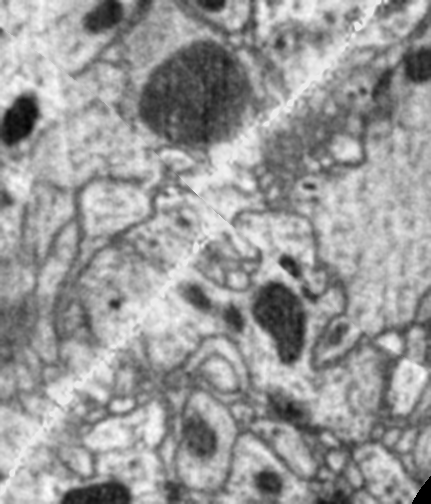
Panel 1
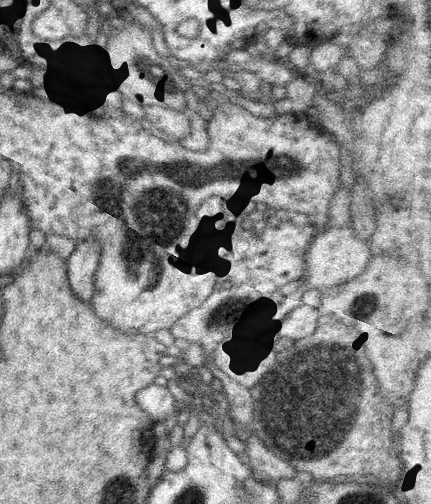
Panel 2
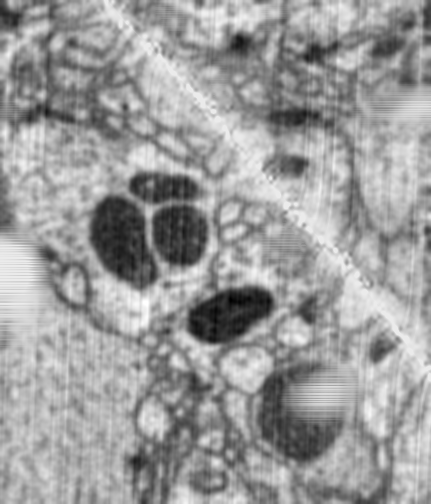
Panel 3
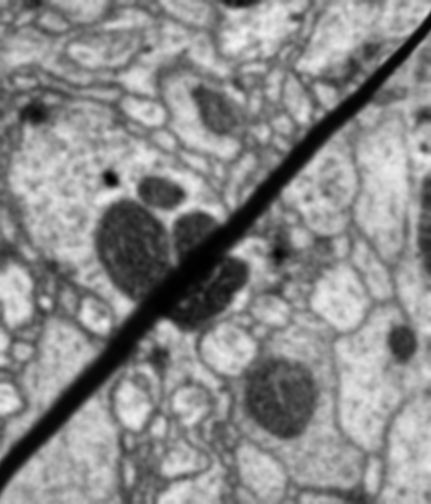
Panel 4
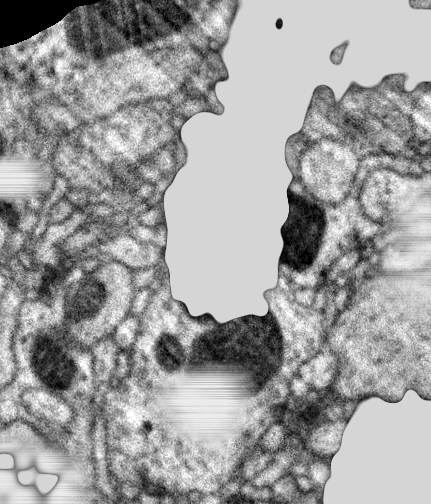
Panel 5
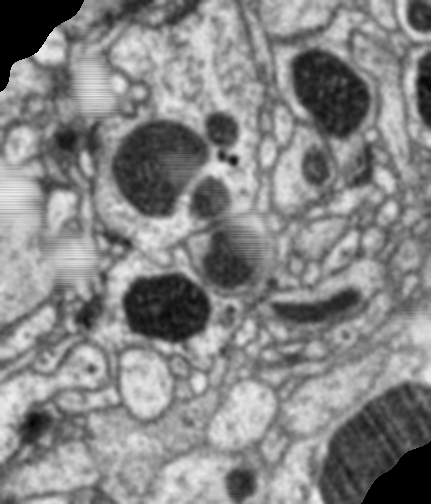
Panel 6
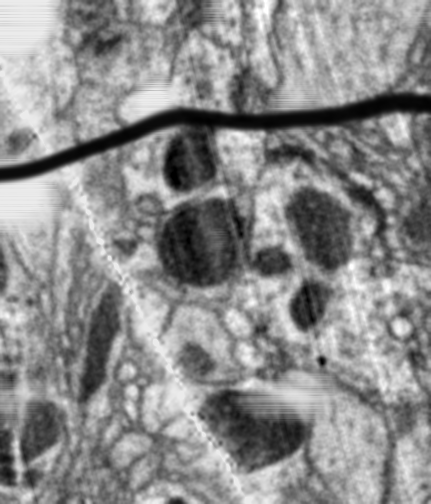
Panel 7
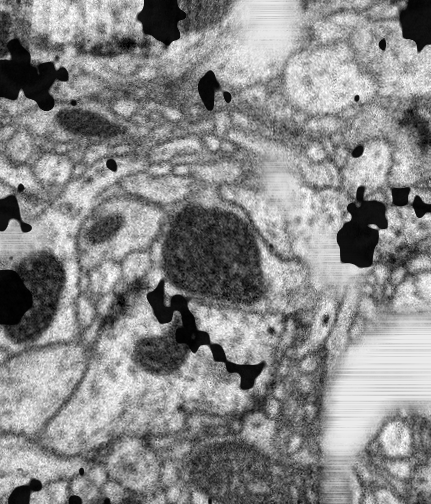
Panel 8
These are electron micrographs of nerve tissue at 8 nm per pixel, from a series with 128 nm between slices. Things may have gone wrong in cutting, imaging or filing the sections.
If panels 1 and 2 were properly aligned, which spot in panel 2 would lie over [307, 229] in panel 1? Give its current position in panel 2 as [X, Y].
[141, 316]

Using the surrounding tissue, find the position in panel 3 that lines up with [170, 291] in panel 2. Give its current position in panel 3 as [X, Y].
[163, 287]

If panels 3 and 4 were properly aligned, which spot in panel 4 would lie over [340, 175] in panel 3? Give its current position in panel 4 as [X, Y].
[326, 164]

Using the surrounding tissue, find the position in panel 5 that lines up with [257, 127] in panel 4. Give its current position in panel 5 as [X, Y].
[80, 270]

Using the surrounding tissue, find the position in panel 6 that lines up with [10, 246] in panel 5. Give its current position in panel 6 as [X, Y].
[412, 176]

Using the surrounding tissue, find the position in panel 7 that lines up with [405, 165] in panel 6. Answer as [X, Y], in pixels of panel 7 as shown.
[162, 453]

